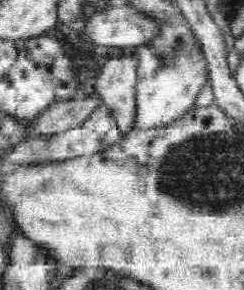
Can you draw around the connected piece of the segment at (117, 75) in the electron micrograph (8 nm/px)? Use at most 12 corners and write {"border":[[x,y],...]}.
{"border":[[132,57],[111,58],[95,84],[125,136],[139,118]]}

